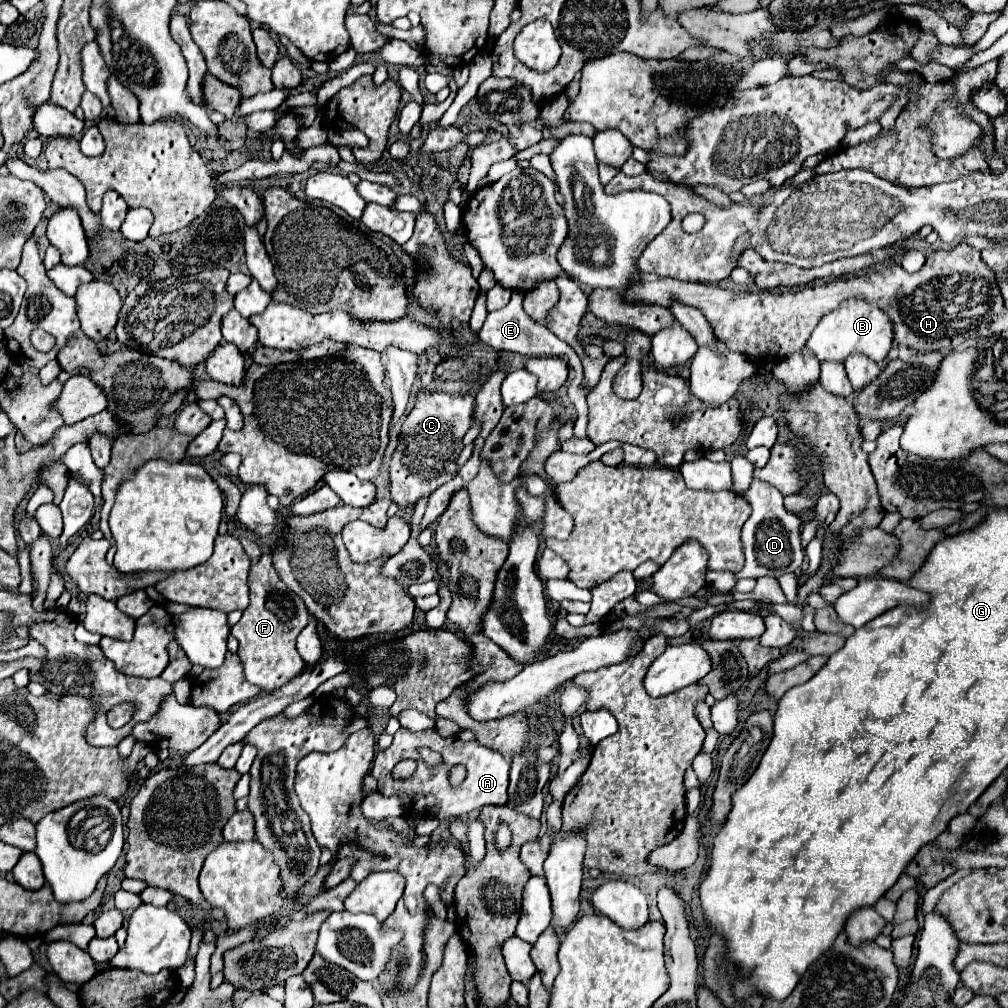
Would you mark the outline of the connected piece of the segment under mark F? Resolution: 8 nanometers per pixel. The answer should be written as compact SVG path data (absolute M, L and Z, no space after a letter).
M264 553L258 563L250 565L248 587L250 605L242 613L242 619L230 629L230 633L240 643L238 657L244 665L246 679L262 687L262 691L276 691L304 671L306 663L296 651L296 637L306 627L310 613L304 601L280 581L278 573L272 567L272 557L268 553Z

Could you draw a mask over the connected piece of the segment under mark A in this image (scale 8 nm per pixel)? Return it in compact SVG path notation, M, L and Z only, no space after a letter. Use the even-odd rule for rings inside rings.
M400 727L394 733L394 741L388 749L378 749L372 775L378 779L378 791L382 795L396 795L404 803L412 803L412 813L422 813L428 815L432 805L440 805L438 813L434 815L440 821L448 821L460 815L466 815L470 811L478 811L486 805L506 805L508 801L508 773L510 773L510 759L506 759L502 753L488 749L480 745L478 741L462 741L458 737L442 737L436 729L426 729L426 731L410 731L406 727ZM428 747L436 751L442 761L434 767L428 767L420 755L420 749ZM404 759L414 759L416 761L416 771L410 777L410 781L394 781L392 779L392 769L396 763ZM454 765L464 765L466 767L466 777L460 783L460 787L450 785L450 769Z

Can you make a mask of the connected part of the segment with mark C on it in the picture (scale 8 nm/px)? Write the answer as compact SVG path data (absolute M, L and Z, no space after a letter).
M418 391L416 405L398 433L398 445L390 459L390 499L406 509L422 497L432 495L440 485L458 473L458 457L464 449L464 435L474 423L474 395L448 395L442 391Z

